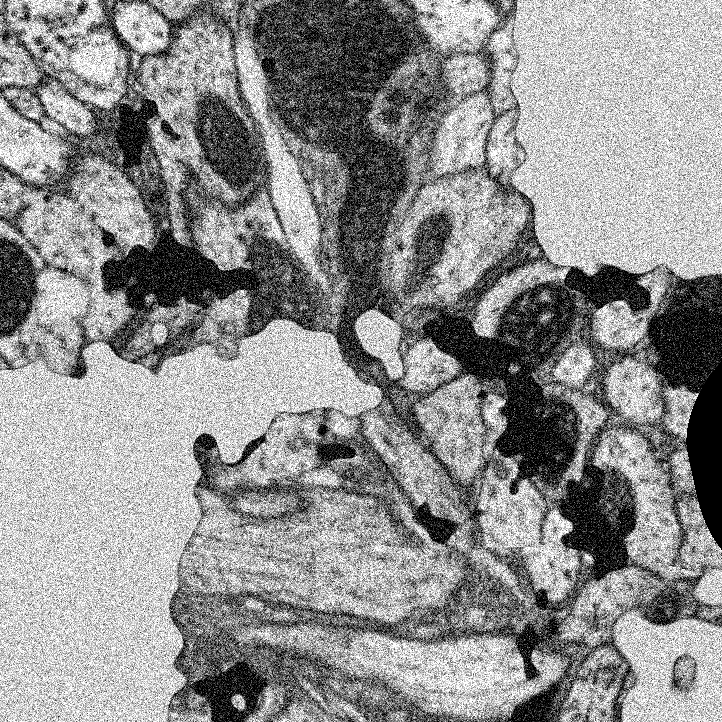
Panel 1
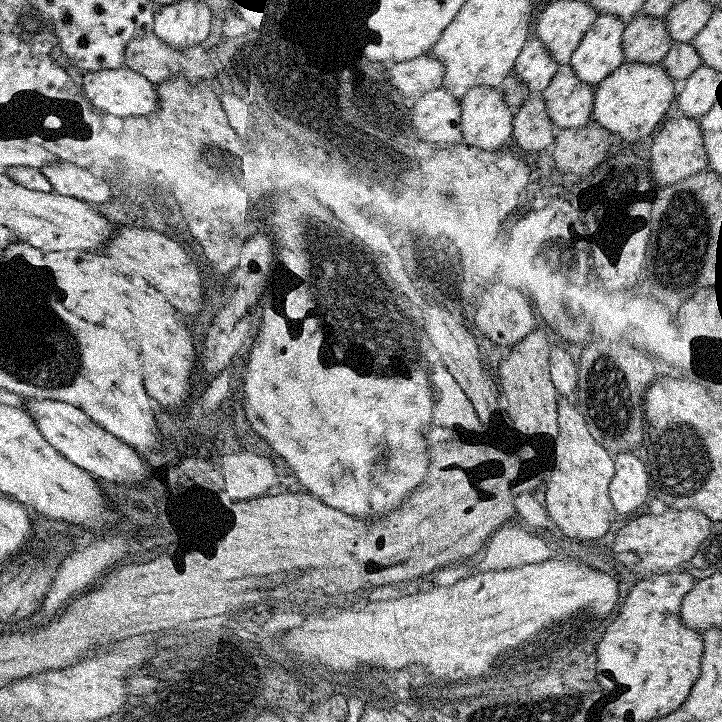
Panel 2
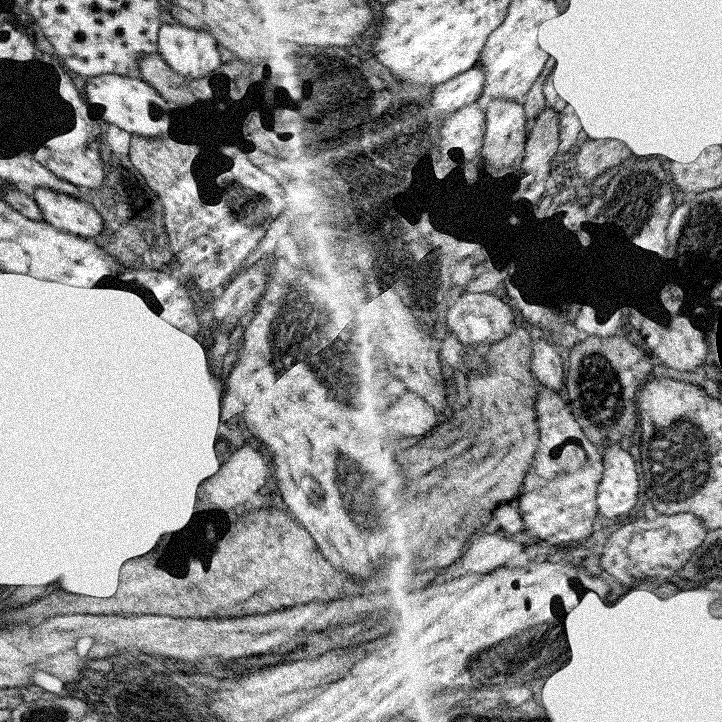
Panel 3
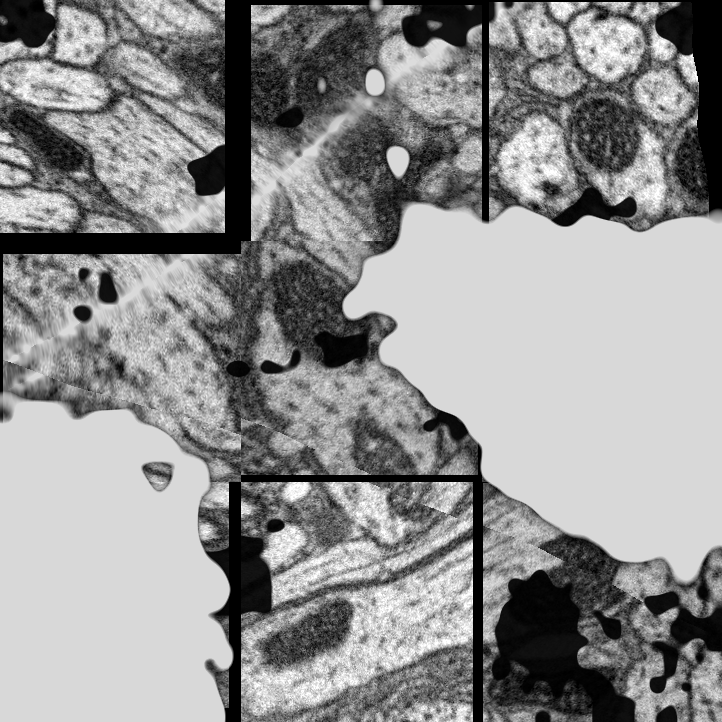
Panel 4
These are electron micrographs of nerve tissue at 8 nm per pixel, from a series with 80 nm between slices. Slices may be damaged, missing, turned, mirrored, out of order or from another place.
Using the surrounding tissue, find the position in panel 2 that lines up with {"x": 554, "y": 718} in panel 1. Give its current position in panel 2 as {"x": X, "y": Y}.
{"x": 600, "y": 638}

